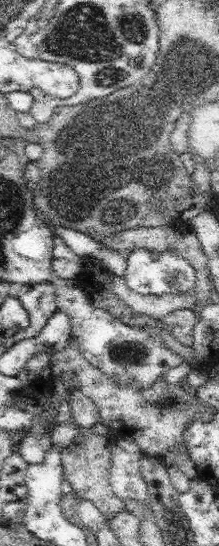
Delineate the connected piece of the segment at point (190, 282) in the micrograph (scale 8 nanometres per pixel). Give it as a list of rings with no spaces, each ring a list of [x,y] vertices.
[[[134,248],[127,256],[127,268],[123,277],[131,290],[144,295],[187,294],[196,285],[195,267],[175,251],[153,254],[144,248]]]

